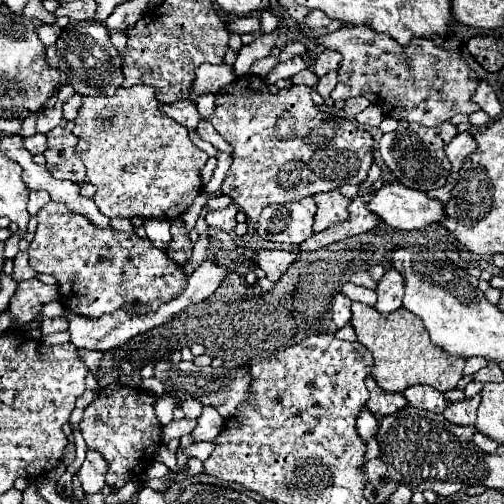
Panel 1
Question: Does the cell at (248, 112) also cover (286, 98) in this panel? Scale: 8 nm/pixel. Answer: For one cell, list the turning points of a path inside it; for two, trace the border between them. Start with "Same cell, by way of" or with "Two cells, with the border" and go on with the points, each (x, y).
Same cell, by way of (266, 99)

